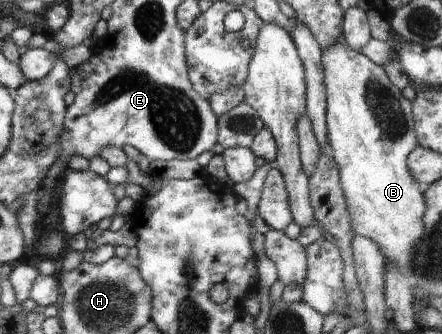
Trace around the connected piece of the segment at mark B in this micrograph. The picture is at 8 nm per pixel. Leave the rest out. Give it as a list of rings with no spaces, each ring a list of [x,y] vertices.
[[[340,42],[323,51],[322,65],[326,88],[327,140],[337,164],[353,234],[371,238],[381,248],[386,260],[410,270],[411,256],[425,232],[423,216],[426,211],[423,187],[413,180],[407,166],[407,157],[418,145],[412,103],[391,84],[383,66]]]

